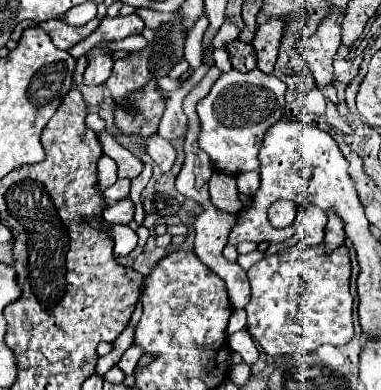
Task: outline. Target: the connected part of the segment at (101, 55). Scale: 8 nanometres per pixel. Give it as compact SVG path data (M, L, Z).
M94 48L94 50L88 52L90 62L88 62L88 68L84 72L84 82L82 84L100 86L110 78L114 60L108 54L110 54L110 50L100 50L100 48Z

